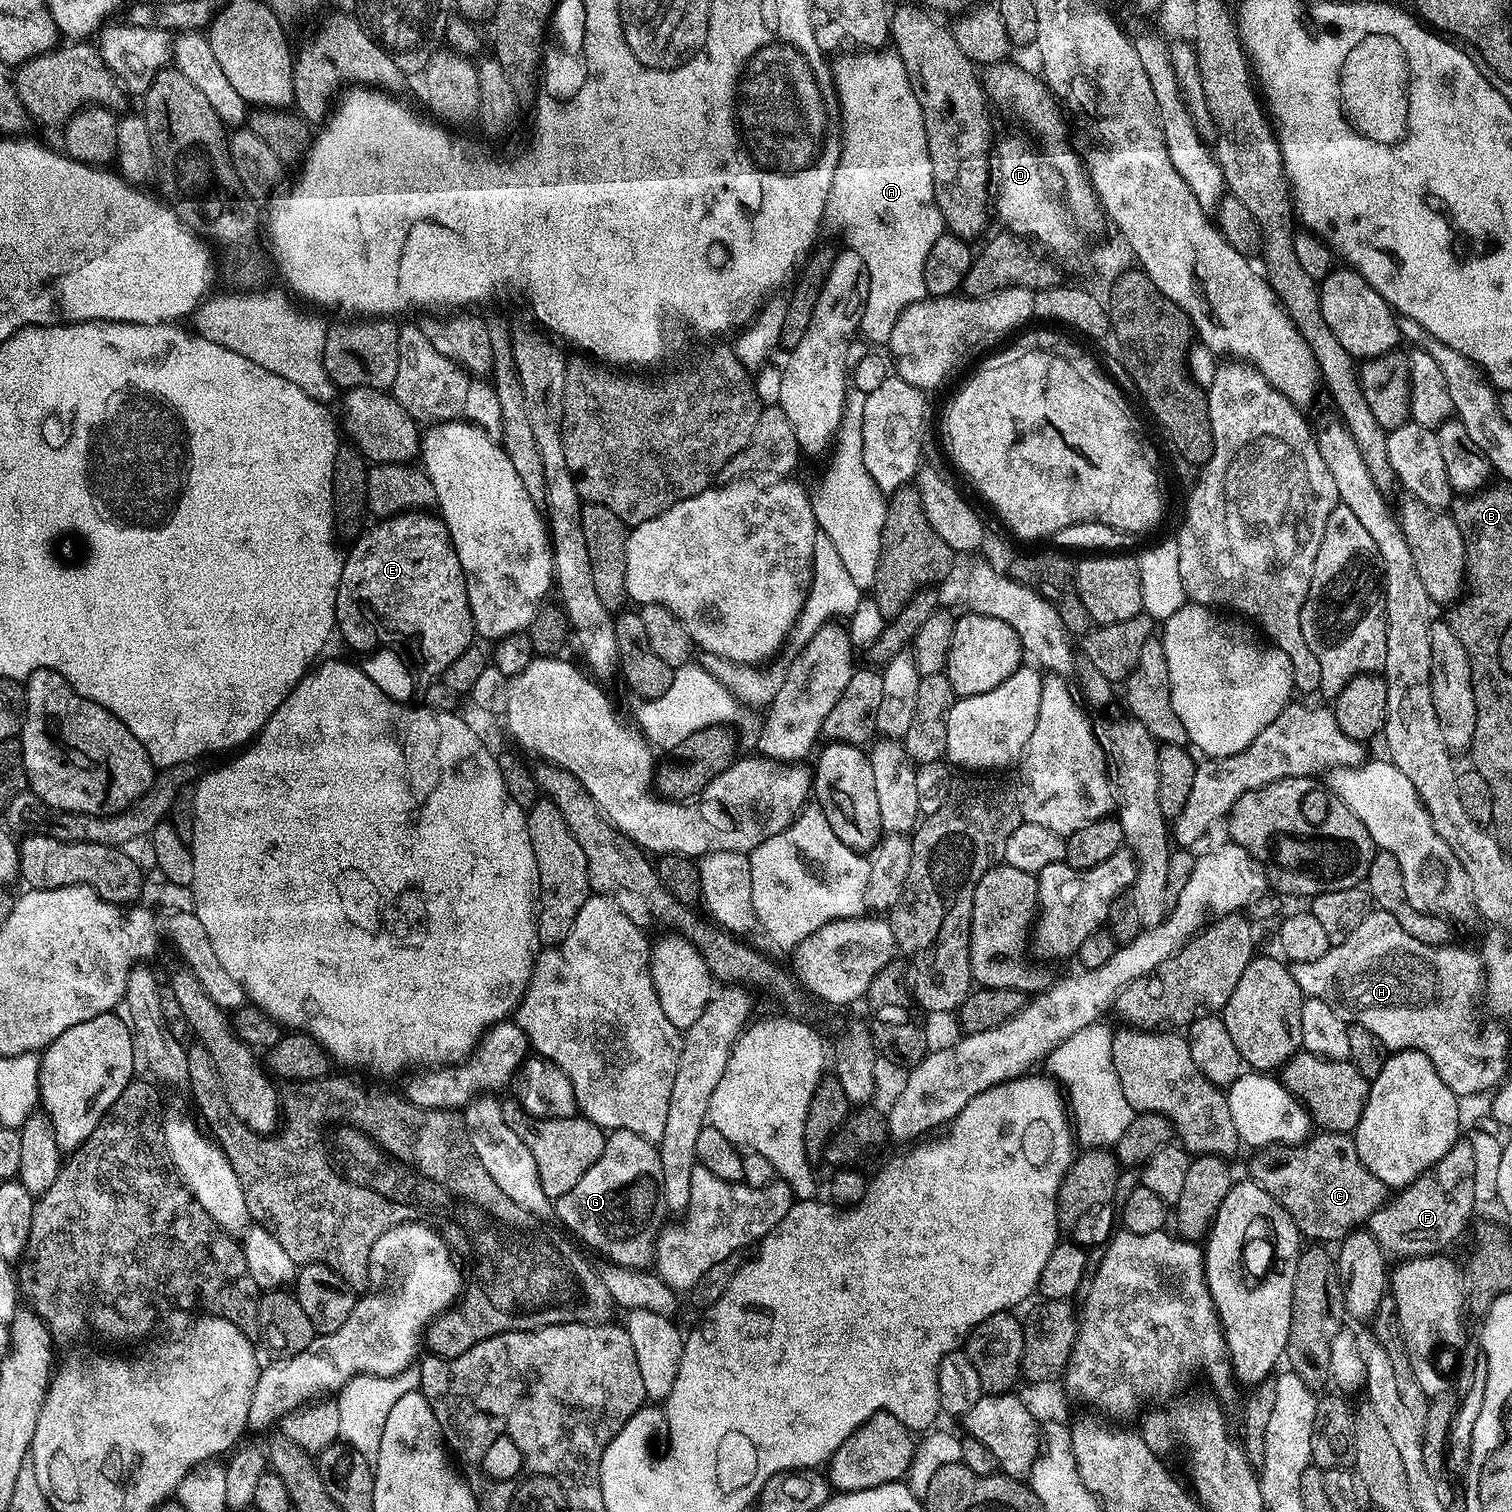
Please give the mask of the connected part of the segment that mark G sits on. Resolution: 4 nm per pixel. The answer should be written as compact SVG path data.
M617 1128L609 1131L604 1141L602 1158L598 1158L598 1162L594 1162L594 1166L590 1166L590 1170L582 1174L578 1186L574 1186L570 1194L562 1194L562 1198L554 1202L554 1216L556 1212L557 1218L561 1220L559 1223L585 1249L597 1248L598 1251L605 1252L616 1263L613 1265L624 1270L647 1269L656 1258L656 1241L660 1239L661 1231L665 1227L664 1216L666 1217L662 1158L659 1157L659 1152L659 1147L653 1141L630 1130Z

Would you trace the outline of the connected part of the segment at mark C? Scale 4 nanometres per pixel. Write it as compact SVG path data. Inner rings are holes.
M1317 1131L1309 1135L1301 1144L1286 1144L1283 1146L1269 1146L1257 1151L1256 1157L1248 1164L1247 1175L1253 1184L1257 1184L1270 1198L1274 1198L1290 1214L1290 1218L1296 1223L1296 1229L1301 1237L1310 1239L1312 1242L1339 1242L1349 1232L1359 1226L1367 1225L1368 1220L1389 1199L1389 1189L1384 1187L1370 1170L1358 1158L1356 1153L1356 1141L1347 1132Z

